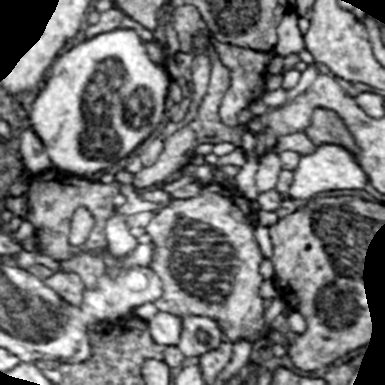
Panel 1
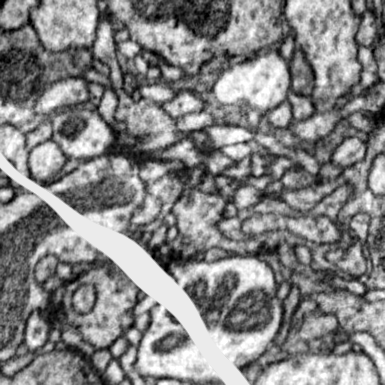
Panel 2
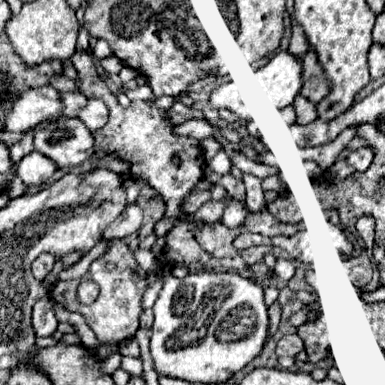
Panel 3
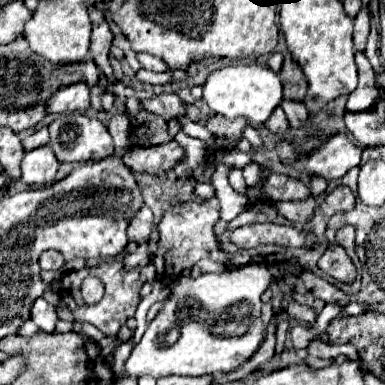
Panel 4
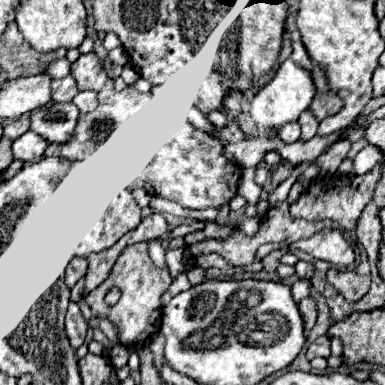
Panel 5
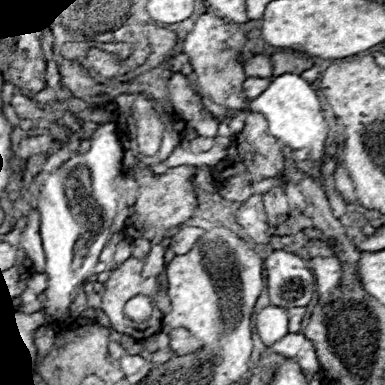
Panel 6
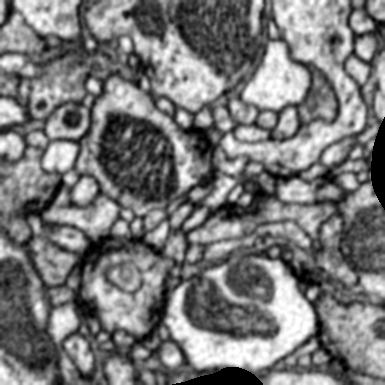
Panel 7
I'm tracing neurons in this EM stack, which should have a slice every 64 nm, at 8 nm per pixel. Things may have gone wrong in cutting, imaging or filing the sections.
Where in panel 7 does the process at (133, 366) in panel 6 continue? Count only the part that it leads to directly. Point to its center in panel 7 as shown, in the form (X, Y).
(83, 356)

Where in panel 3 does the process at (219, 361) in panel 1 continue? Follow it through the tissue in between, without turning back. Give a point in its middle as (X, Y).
(72, 102)

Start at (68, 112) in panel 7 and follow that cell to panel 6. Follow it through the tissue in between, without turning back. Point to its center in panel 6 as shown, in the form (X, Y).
(290, 284)

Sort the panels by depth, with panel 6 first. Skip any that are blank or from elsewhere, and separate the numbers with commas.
6, 4, 2, 3, 5, 1, 7

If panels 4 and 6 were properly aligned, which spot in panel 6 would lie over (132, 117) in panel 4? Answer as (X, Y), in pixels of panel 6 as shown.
(297, 226)

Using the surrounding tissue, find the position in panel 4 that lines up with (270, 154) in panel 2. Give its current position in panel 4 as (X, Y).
(261, 163)

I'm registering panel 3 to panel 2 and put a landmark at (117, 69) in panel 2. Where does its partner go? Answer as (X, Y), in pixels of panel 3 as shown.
(99, 80)

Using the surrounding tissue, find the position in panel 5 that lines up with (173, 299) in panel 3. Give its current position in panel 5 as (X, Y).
(189, 303)

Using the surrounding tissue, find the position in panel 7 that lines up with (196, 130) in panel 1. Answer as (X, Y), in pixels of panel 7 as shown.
(255, 217)

